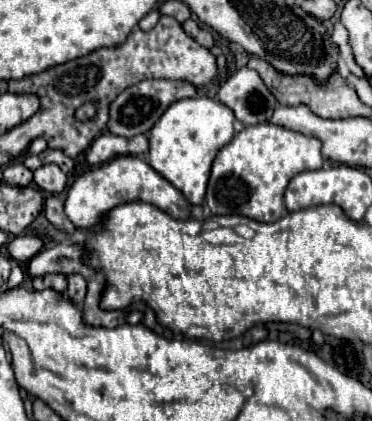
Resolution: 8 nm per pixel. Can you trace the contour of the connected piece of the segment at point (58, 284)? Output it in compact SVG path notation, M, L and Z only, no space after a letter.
M47 274L47 276L33 278L33 288L35 288L35 290L53 288L53 290L65 294L65 292L67 292L67 276L63 276L63 274Z

